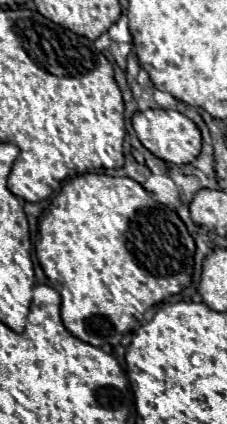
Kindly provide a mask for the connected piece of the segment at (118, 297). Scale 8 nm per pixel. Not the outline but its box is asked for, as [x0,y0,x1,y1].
[36,173,194,347]

